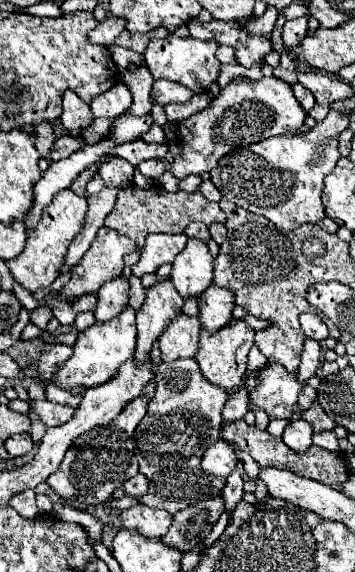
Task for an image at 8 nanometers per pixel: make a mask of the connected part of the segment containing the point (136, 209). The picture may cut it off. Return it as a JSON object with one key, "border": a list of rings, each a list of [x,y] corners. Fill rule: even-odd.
{"border":[[[132,185],[120,191],[114,209],[106,217],[106,227],[114,229],[120,235],[128,235],[136,243],[136,247],[142,249],[148,233],[182,233],[184,227],[192,221],[202,221],[206,225],[224,223],[224,213],[218,203],[208,201],[200,191],[168,193],[158,185],[152,185],[150,189],[138,189]]]}

